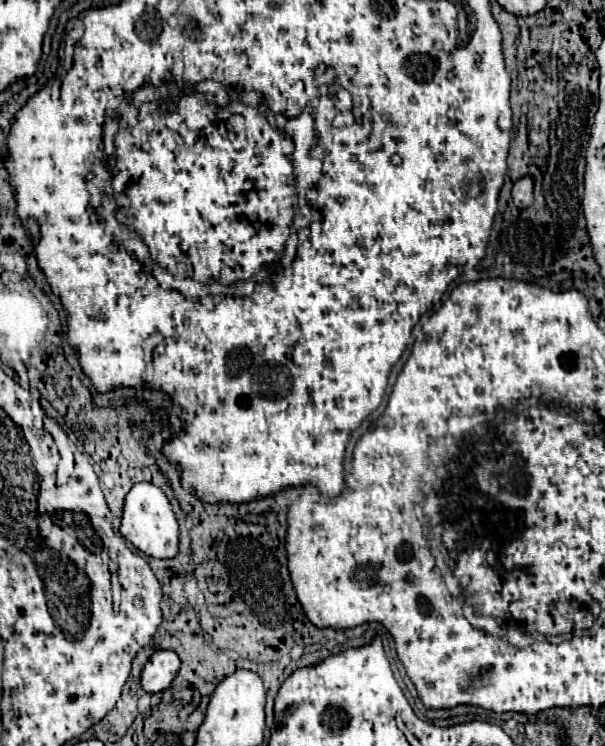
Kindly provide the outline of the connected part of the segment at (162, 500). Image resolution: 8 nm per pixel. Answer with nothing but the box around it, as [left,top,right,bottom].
[119,482,179,558]

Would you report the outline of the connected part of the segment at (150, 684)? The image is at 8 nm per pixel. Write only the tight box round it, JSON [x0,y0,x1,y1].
[141,650,181,694]

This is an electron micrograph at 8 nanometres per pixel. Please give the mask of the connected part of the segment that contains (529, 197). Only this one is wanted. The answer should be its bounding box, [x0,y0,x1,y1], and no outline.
[513,176,533,208]

